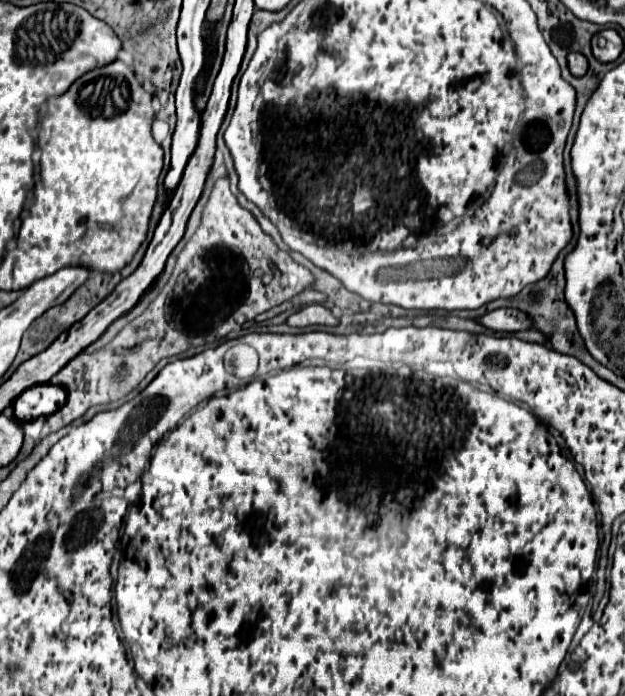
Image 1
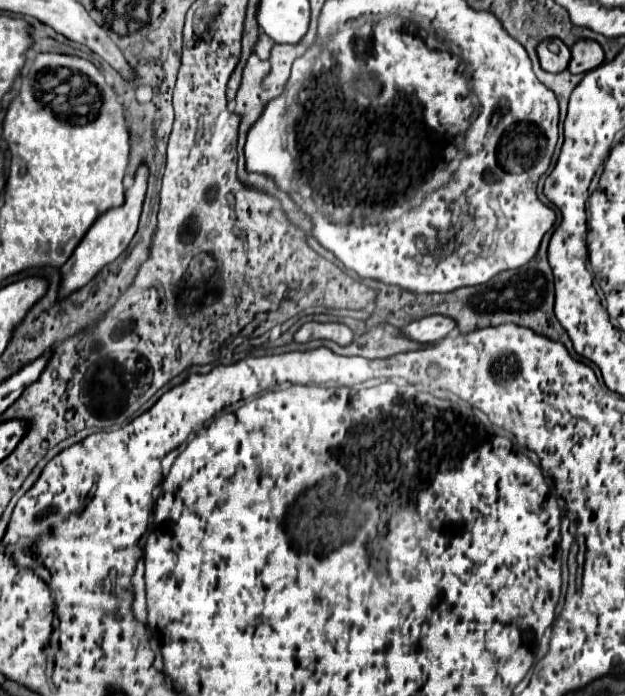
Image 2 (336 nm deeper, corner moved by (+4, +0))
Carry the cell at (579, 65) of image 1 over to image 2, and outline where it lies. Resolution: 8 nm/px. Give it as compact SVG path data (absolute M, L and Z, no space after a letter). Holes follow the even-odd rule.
M543 41L539 43L537 47L537 55L539 55L539 61L541 61L541 67L549 73L563 73L571 61L571 53L569 53L569 47L561 41L559 43L559 53L553 53L549 49L549 41Z

